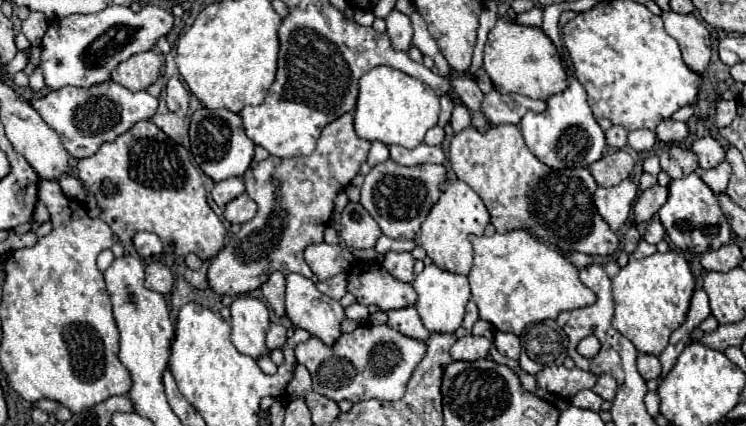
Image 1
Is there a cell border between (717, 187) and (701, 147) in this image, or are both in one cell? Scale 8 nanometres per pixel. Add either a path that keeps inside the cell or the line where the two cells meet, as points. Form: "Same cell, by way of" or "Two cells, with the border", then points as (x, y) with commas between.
Two cells, with the border (699, 170), (710, 170), (710, 168), (715, 168), (716, 166), (718, 166), (718, 164), (721, 164), (723, 161), (725, 161)

